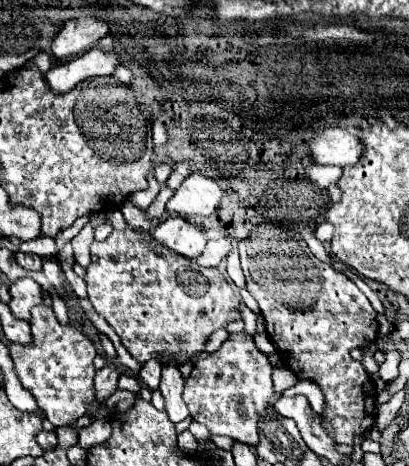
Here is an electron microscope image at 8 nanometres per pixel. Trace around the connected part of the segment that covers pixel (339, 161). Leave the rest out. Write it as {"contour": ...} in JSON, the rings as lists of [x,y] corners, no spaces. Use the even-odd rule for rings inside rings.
{"contour":[[[327,127],[309,139],[309,153],[315,157],[317,165],[351,167],[361,161],[361,145],[363,143],[357,135],[351,135],[339,127]]]}

